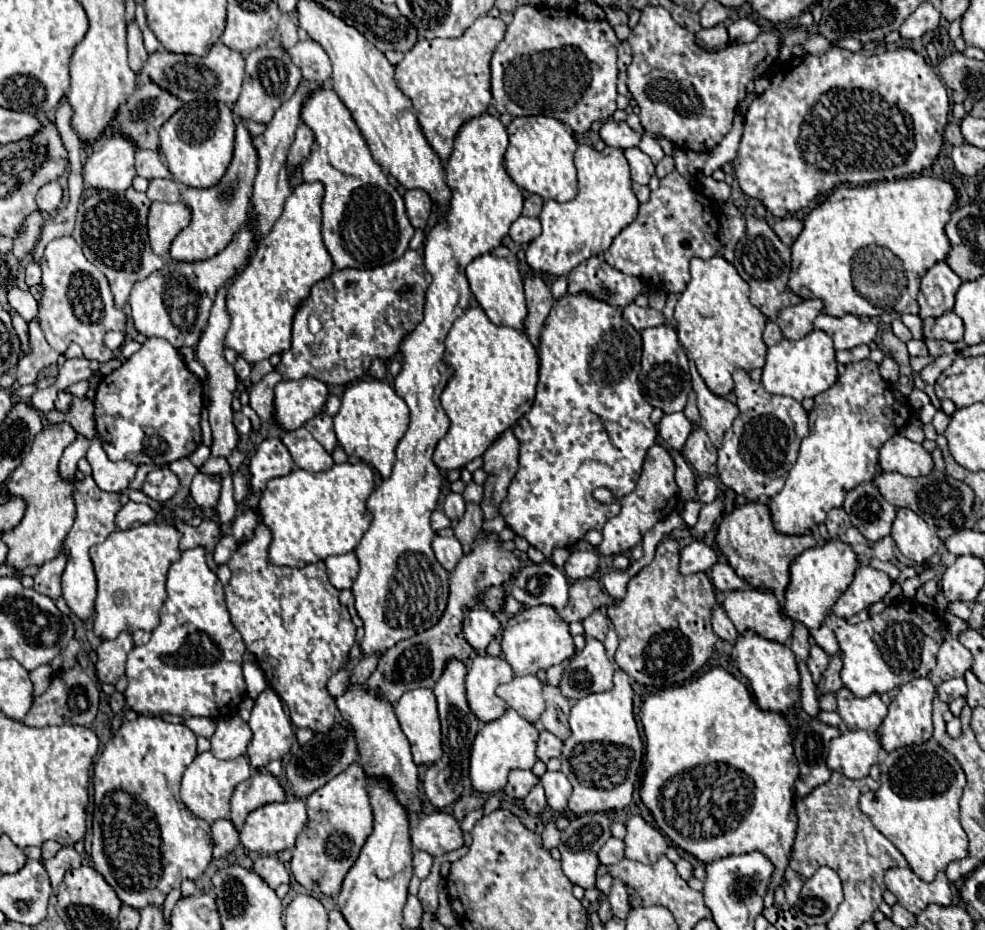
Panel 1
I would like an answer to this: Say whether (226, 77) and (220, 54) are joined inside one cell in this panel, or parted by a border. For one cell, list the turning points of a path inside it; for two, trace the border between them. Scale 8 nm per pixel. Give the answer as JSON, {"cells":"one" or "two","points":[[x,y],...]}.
{"cells":"one","points":[[222,66]]}

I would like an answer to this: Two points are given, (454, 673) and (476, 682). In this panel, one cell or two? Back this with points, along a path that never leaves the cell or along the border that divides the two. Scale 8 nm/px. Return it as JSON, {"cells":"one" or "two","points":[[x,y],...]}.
{"cells":"two","points":[[467,663],[468,673],[466,676],[466,698],[469,707],[471,708],[471,711],[475,714],[475,717],[477,717],[481,724]]}

